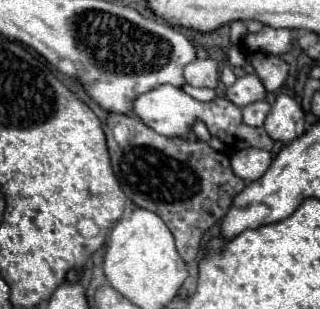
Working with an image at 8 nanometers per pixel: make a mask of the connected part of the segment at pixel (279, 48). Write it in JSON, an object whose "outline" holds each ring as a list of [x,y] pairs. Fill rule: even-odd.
{"outline":[[[263,27],[259,33],[247,35],[245,47],[249,51],[263,51],[269,55],[283,55],[291,49],[291,31]]]}

